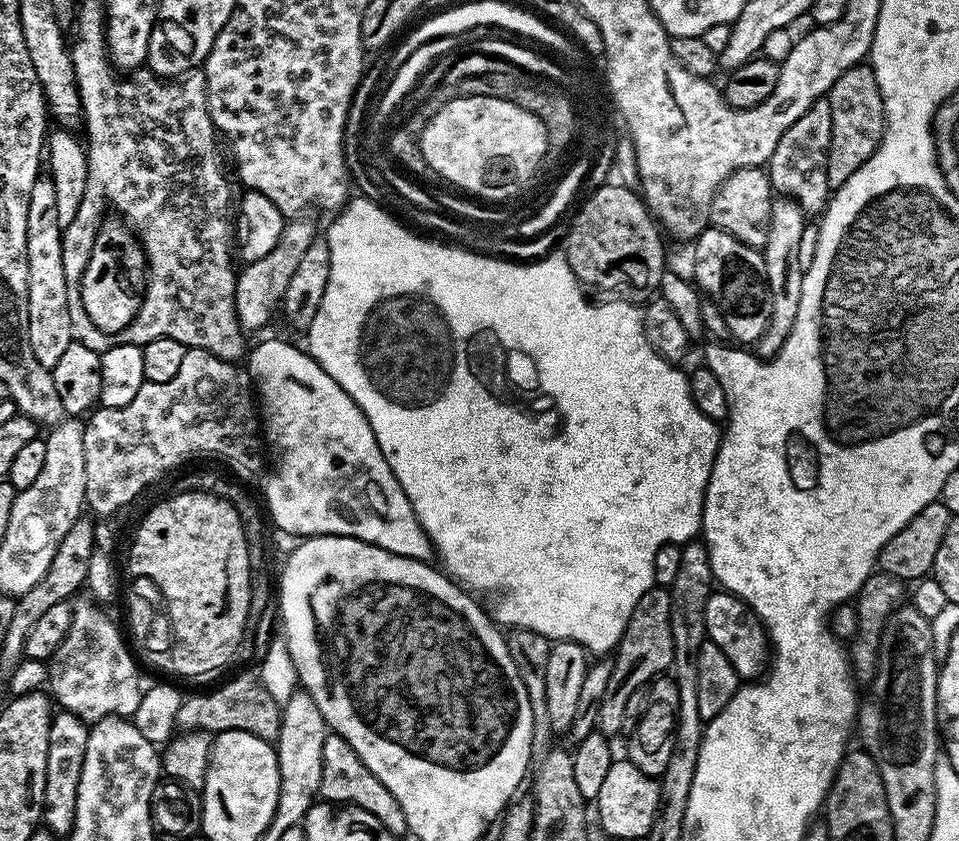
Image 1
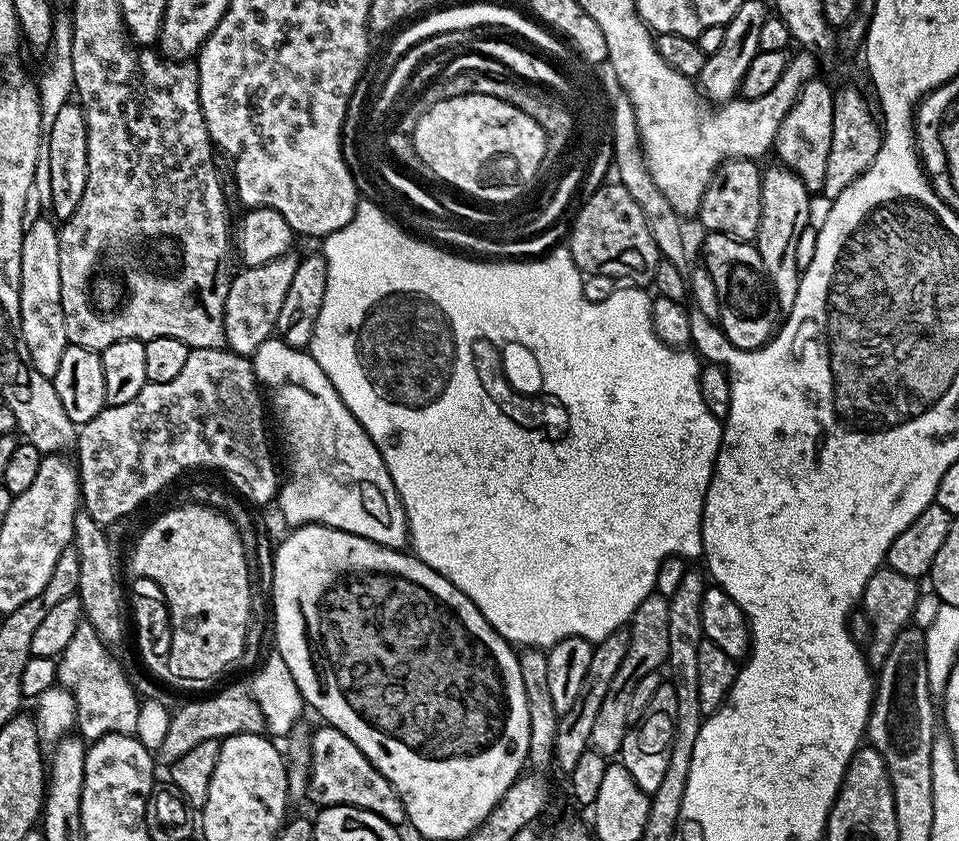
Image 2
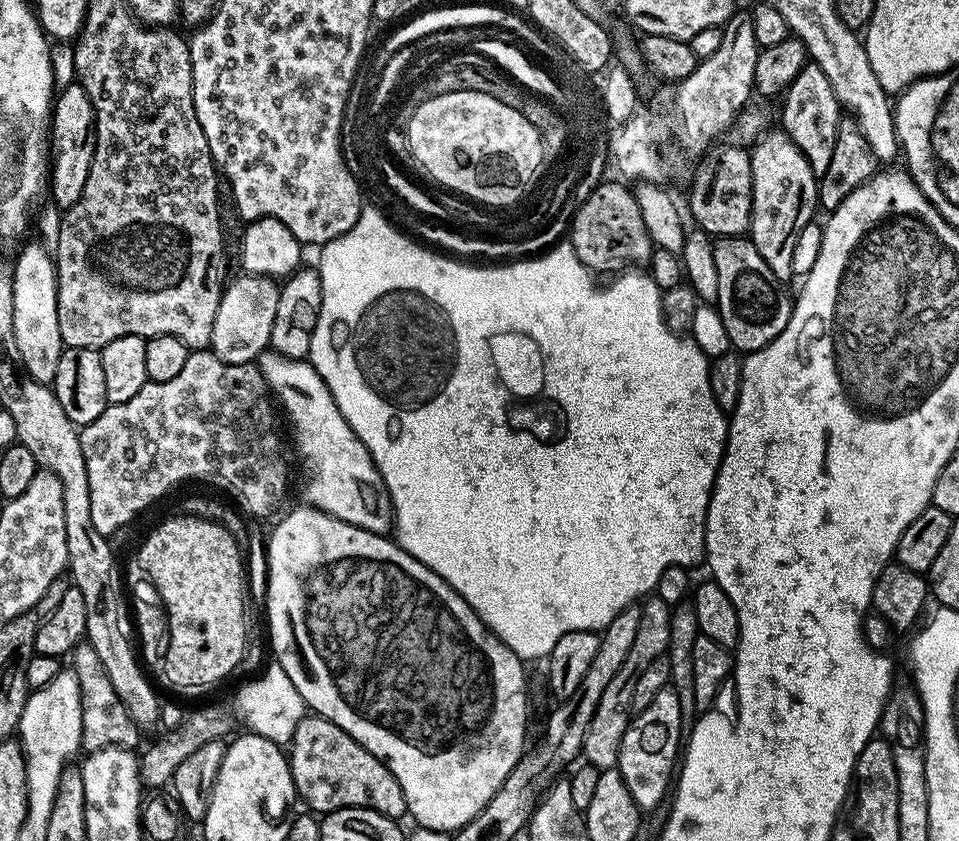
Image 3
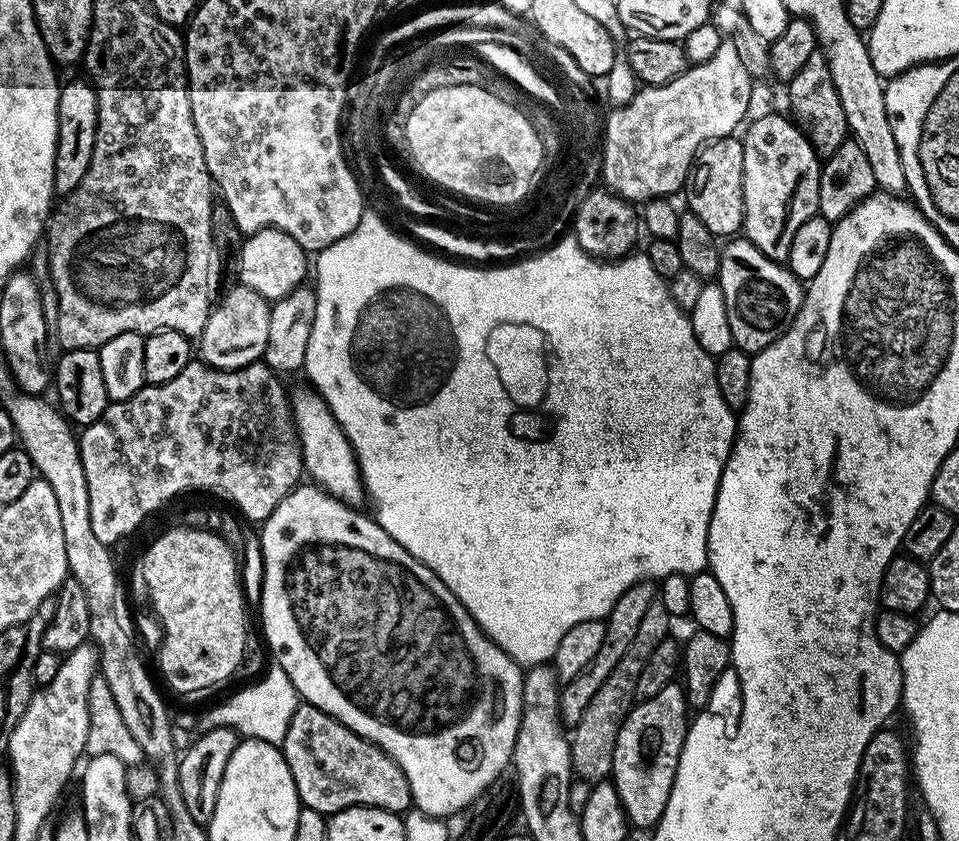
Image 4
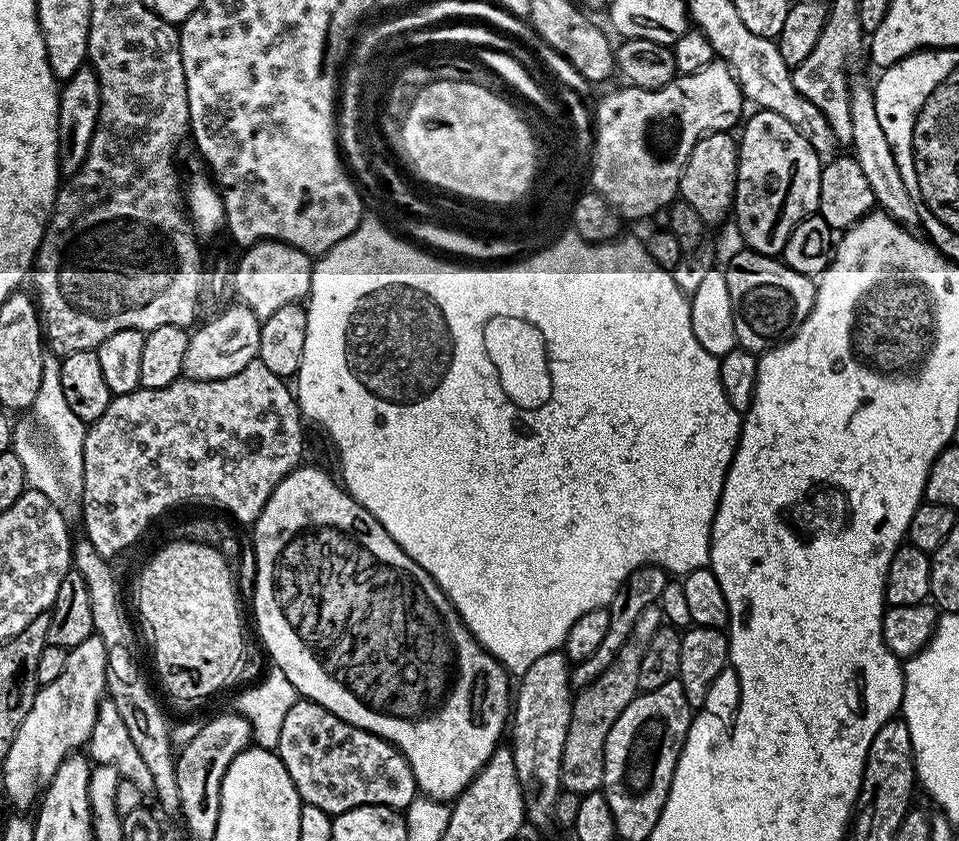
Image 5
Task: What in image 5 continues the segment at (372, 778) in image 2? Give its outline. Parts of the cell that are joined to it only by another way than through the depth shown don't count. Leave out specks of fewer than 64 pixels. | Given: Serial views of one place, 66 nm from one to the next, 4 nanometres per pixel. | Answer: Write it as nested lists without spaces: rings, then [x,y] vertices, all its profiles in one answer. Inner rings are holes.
[[[298,698],[294,706],[290,706],[282,721],[282,734],[275,751],[286,766],[286,774],[290,774],[290,782],[294,782],[301,801],[310,806],[318,806],[318,810],[326,810],[330,814],[349,812],[367,804],[381,804],[387,808],[404,810],[418,796],[410,762],[406,762],[402,752],[380,736],[330,714],[330,710],[318,706],[318,702],[313,700]]]

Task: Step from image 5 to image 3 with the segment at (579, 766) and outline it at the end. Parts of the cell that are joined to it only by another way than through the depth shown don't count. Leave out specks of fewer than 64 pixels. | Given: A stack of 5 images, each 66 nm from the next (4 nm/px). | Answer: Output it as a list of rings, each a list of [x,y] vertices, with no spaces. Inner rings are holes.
[[[652,594],[643,601],[640,608],[640,621],[638,622],[638,635],[634,638],[634,646],[630,646],[630,654],[626,654],[626,662],[622,662],[618,674],[610,678],[606,690],[602,690],[602,698],[598,698],[598,706],[594,710],[594,718],[586,726],[586,738],[584,739],[583,759],[601,770],[614,768],[620,762],[620,747],[622,738],[628,729],[628,721],[632,719],[632,695],[634,694],[634,682],[659,656],[665,655],[670,642],[670,622],[673,609],[662,598]]]

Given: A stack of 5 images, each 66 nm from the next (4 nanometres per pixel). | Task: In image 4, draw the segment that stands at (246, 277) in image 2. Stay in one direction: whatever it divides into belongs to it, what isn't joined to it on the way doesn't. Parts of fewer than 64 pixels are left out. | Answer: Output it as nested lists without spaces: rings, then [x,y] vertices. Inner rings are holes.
[[[237,283],[235,287],[225,294],[221,304],[219,301],[213,307],[198,337],[199,359],[210,368],[241,368],[255,364],[266,350],[266,334],[270,334],[272,313],[269,301],[245,284]]]

